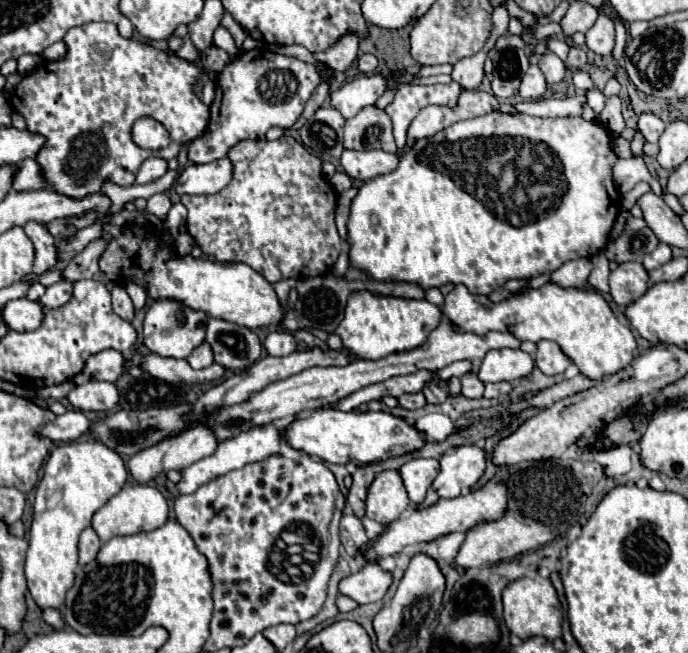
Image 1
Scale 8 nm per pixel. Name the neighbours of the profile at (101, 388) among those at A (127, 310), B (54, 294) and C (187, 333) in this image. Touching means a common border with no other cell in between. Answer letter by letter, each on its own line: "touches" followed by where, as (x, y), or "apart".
A: apart
B: apart
C: apart

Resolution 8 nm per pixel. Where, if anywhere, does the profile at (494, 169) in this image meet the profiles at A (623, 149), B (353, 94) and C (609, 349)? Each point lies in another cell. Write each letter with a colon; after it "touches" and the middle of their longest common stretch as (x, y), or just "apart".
A: touches (614, 151)
B: apart
C: touches (469, 291)

